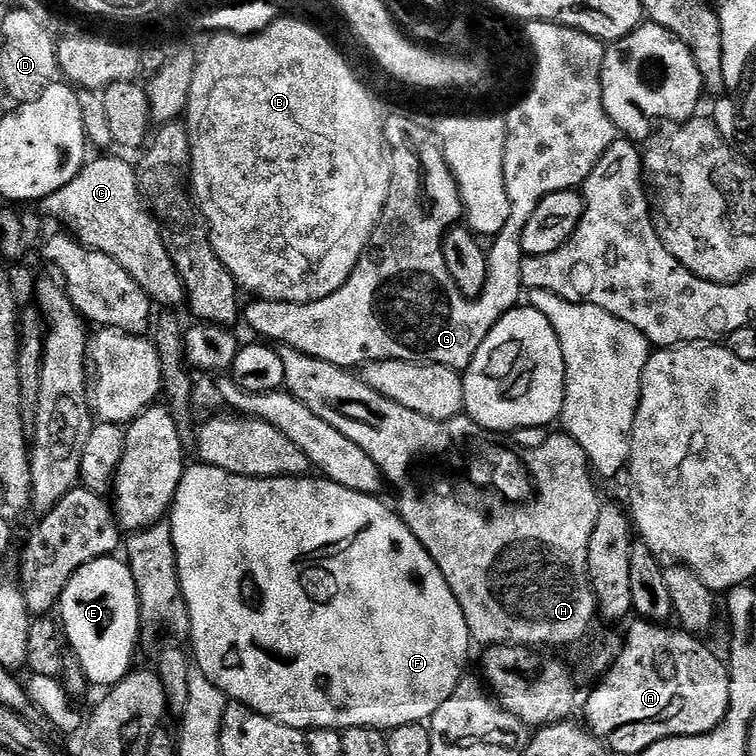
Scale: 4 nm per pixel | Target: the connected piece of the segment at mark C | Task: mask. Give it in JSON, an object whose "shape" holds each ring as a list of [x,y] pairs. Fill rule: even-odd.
{"shape":[[[112,154],[101,155],[104,156],[101,160],[89,159],[68,185],[44,198],[44,212],[58,223],[65,224],[68,227],[65,229],[85,248],[106,254],[106,258],[114,258],[114,262],[118,262],[118,266],[142,286],[153,305],[183,305],[186,300],[184,283],[174,262],[170,262],[170,254],[166,254],[160,225],[140,197],[136,168],[108,155]]]}

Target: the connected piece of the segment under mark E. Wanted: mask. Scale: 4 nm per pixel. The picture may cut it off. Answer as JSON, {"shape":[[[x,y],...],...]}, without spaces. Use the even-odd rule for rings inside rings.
{"shape":[[[115,555],[104,556],[100,560],[82,566],[70,578],[70,582],[60,595],[58,605],[59,623],[62,625],[62,635],[70,649],[71,655],[80,664],[89,685],[104,684],[111,686],[117,684],[123,676],[133,671],[132,655],[136,652],[136,639],[141,639],[140,631],[140,603],[136,593],[136,583],[132,571],[127,563]]]}

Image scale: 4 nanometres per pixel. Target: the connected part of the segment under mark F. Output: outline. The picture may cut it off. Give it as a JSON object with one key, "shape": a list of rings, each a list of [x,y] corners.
{"shape":[[[196,462],[193,468],[192,465],[185,467],[182,482],[178,482],[176,501],[170,509],[170,523],[174,534],[174,550],[178,558],[178,578],[184,591],[186,606],[190,610],[190,622],[192,623],[190,629],[192,648],[190,647],[190,652],[194,657],[195,667],[200,668],[202,674],[206,674],[206,678],[210,678],[210,682],[214,682],[214,686],[218,686],[218,690],[222,690],[229,701],[245,704],[247,708],[253,708],[258,714],[269,716],[271,720],[277,720],[291,728],[301,730],[335,728],[343,730],[354,726],[370,726],[381,730],[391,730],[398,726],[431,721],[432,716],[438,710],[438,706],[442,706],[442,702],[446,702],[452,697],[458,682],[465,675],[466,669],[464,667],[468,664],[468,651],[474,648],[474,641],[466,626],[466,616],[462,614],[462,606],[458,606],[458,598],[454,598],[454,590],[450,590],[446,578],[442,578],[442,570],[438,570],[434,558],[430,558],[430,554],[424,549],[422,542],[418,542],[418,538],[414,538],[414,534],[404,525],[399,515],[389,505],[388,508],[376,496],[367,496],[361,492],[346,490],[346,486],[338,486],[338,482],[317,478],[312,474],[279,476],[278,478],[250,478],[249,476],[230,474],[226,470],[218,470],[218,466],[210,466],[203,462]]]}

